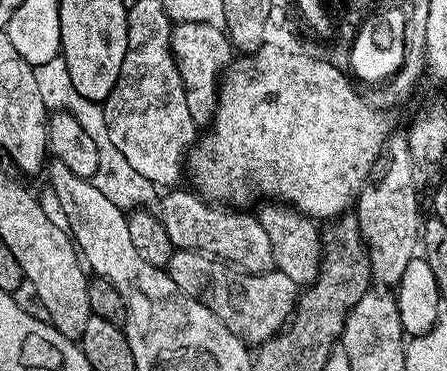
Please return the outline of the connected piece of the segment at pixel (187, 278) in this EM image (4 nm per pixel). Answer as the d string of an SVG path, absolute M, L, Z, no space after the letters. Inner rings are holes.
M176 249L165 268L185 295L209 307L209 311L213 311L213 315L217 315L217 319L221 319L221 323L248 347L264 345L283 330L295 311L295 302L301 292L289 275L278 271L246 273L244 269L237 269L196 249Z

